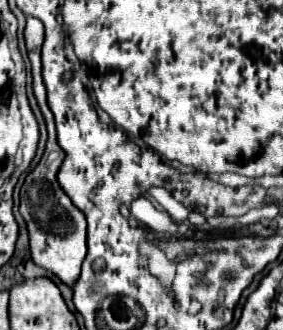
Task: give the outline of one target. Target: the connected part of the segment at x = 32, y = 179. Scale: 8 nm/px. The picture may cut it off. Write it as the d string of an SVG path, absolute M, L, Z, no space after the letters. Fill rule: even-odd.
M27 18L27 28L25 28L25 42L27 42L27 54L31 60L31 68L33 68L33 94L37 98L37 104L41 108L41 114L45 118L47 130L49 130L49 140L47 140L47 150L39 162L39 166L27 176L27 184L23 184L21 188L21 206L19 212L27 222L27 230L29 230L29 246L31 246L31 258L37 266L53 272L55 276L59 276L65 284L73 284L79 278L81 272L81 264L83 258L87 254L87 224L83 218L83 212L79 212L73 202L63 194L61 186L57 184L57 170L65 158L63 150L59 148L57 140L55 140L55 124L53 124L53 114L47 106L45 100L45 84L41 78L41 46L43 46L43 24L35 18ZM45 204L45 208L41 208Z

